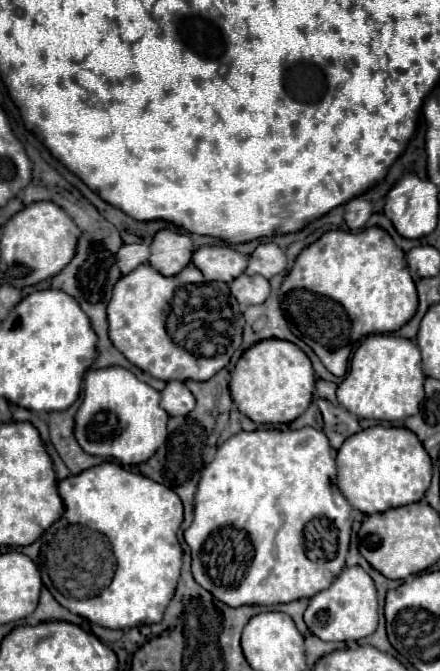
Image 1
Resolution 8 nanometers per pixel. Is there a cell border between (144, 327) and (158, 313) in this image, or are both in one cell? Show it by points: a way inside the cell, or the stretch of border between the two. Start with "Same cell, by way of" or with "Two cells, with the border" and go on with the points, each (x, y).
Same cell, by way of (148, 320)

